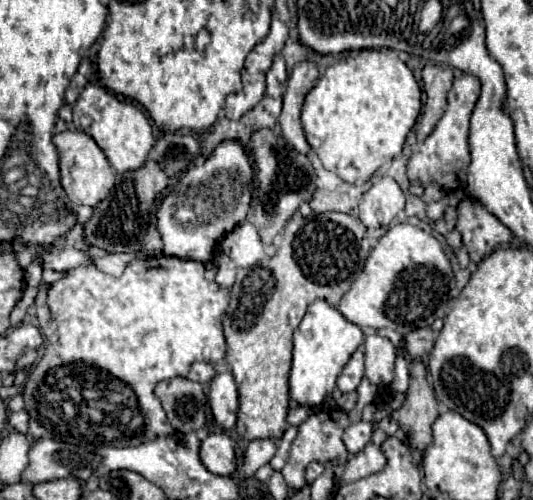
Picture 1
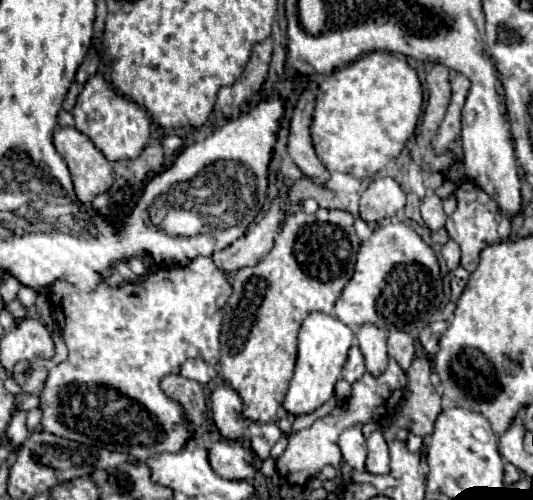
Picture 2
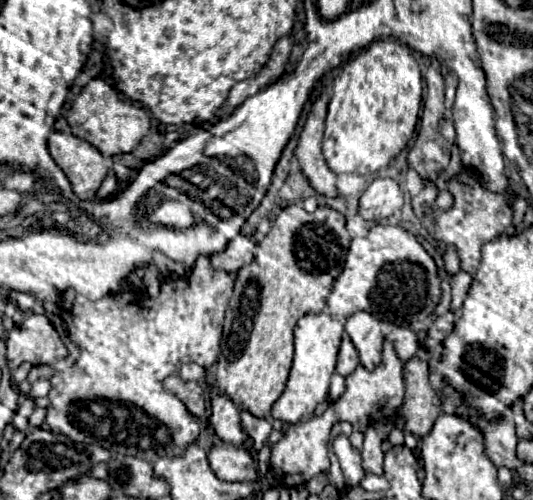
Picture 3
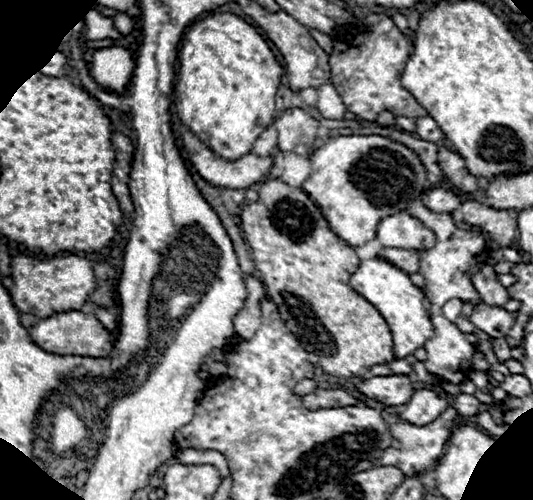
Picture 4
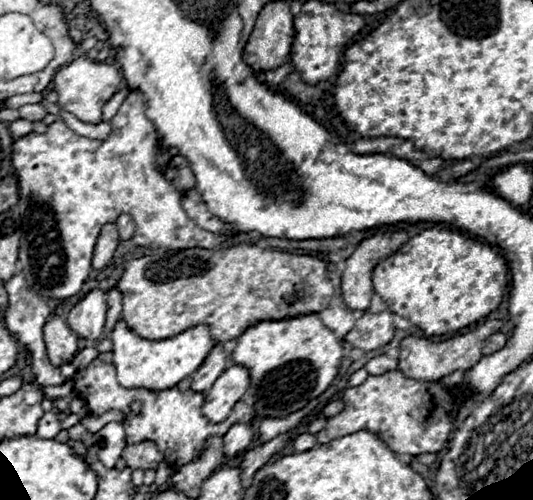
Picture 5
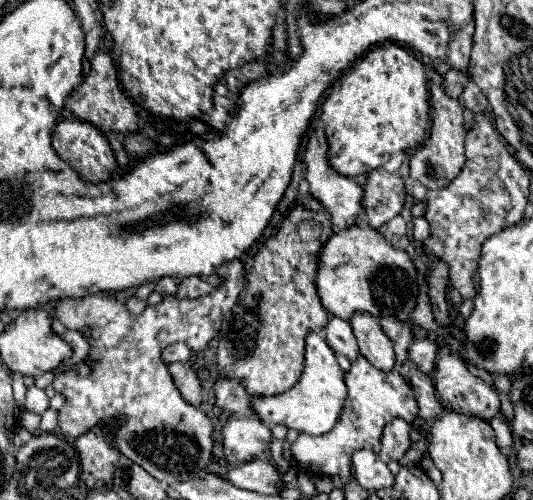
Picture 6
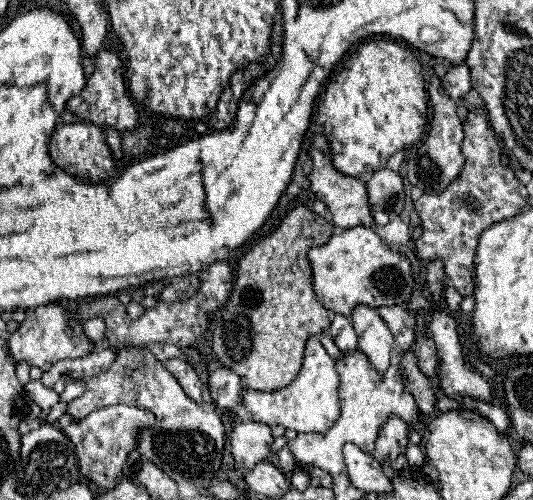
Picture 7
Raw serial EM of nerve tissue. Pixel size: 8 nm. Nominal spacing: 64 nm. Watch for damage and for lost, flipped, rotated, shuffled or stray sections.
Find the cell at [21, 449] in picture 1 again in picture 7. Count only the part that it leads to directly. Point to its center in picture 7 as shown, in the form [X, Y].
[47, 398]

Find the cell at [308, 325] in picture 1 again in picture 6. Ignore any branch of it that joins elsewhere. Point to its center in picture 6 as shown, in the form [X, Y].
[312, 408]

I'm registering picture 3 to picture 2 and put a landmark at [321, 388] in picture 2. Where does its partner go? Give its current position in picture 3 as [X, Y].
[314, 387]

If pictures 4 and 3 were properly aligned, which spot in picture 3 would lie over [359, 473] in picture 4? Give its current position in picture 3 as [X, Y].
[143, 461]

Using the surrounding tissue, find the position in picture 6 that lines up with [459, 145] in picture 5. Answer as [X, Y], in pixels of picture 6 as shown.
[253, 33]

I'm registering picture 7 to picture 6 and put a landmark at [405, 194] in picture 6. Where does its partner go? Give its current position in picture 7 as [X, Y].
[404, 194]

